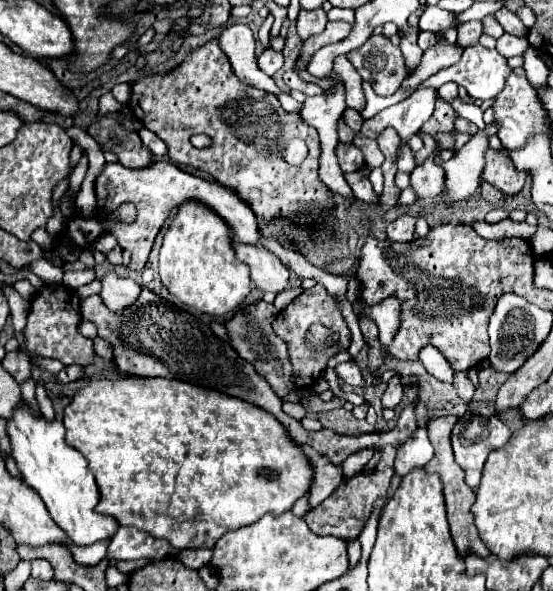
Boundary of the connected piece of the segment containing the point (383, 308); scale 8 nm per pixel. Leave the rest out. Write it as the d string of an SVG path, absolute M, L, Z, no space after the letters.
M388 297L382 303L374 305L374 307L364 307L358 309L358 315L368 315L376 321L378 329L380 329L380 341L382 345L390 345L396 331L398 331L398 317L400 317L400 307L398 307L398 299Z

